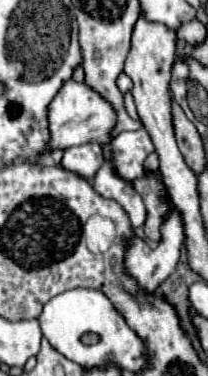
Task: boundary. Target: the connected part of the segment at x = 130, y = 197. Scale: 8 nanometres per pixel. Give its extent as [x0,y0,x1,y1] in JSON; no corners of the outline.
[93,159,147,229]

